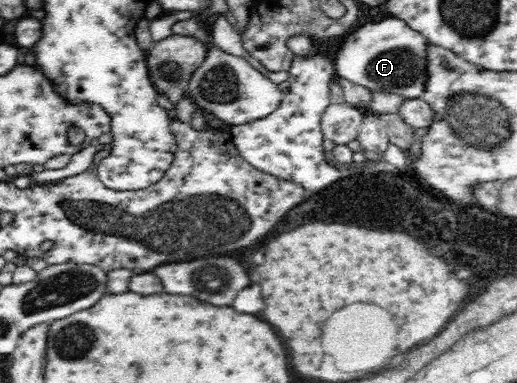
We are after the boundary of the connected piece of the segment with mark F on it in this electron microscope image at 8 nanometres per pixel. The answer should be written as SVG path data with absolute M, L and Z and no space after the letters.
M401 19L368 23L350 33L336 51L337 79L346 79L373 92L394 92L407 98L420 98L426 83L427 40Z

